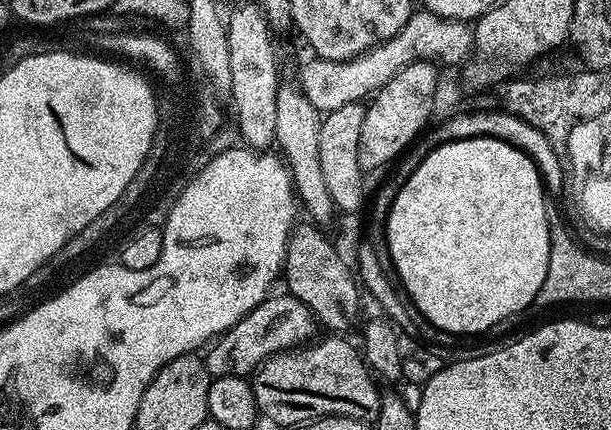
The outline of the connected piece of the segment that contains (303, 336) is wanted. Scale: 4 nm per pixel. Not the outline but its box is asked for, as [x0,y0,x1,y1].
[204,294,316,377]

